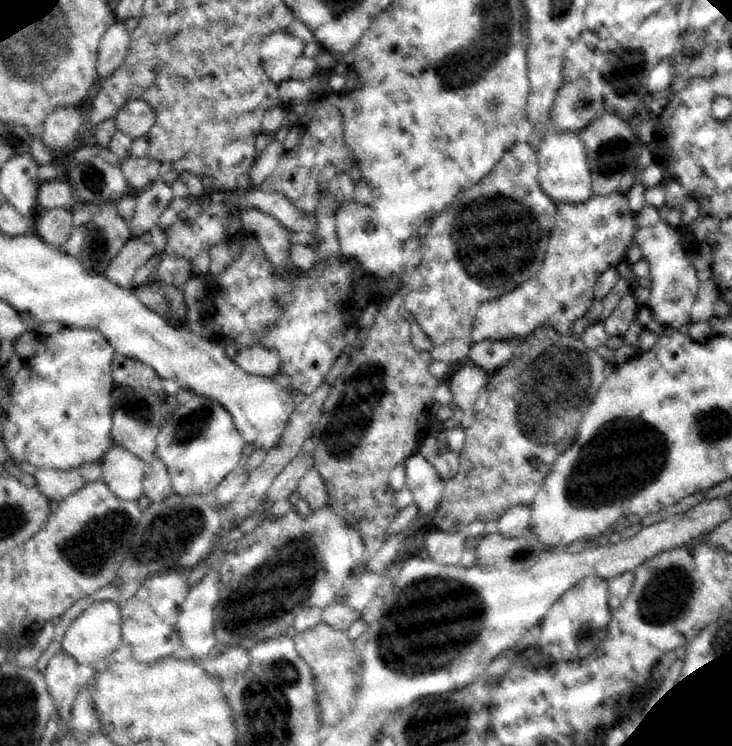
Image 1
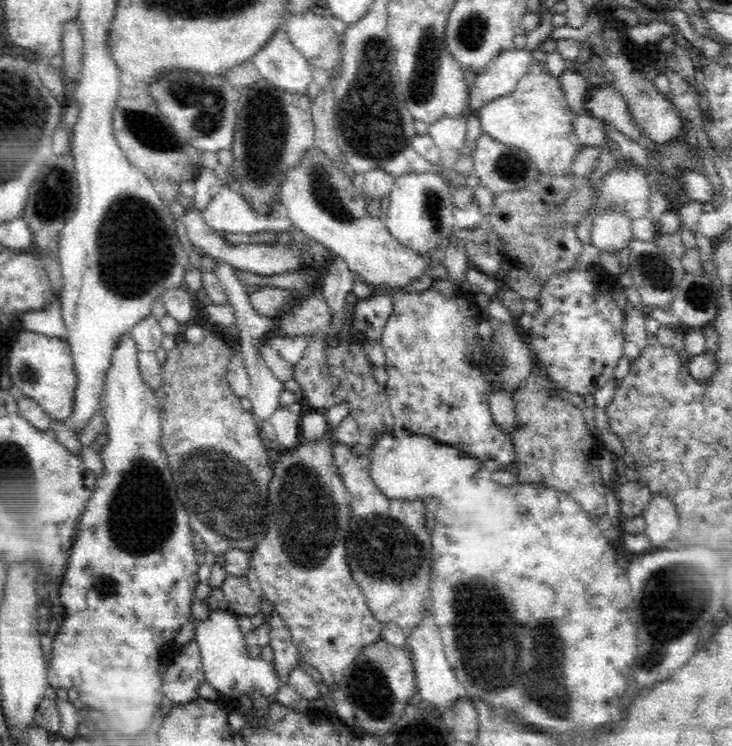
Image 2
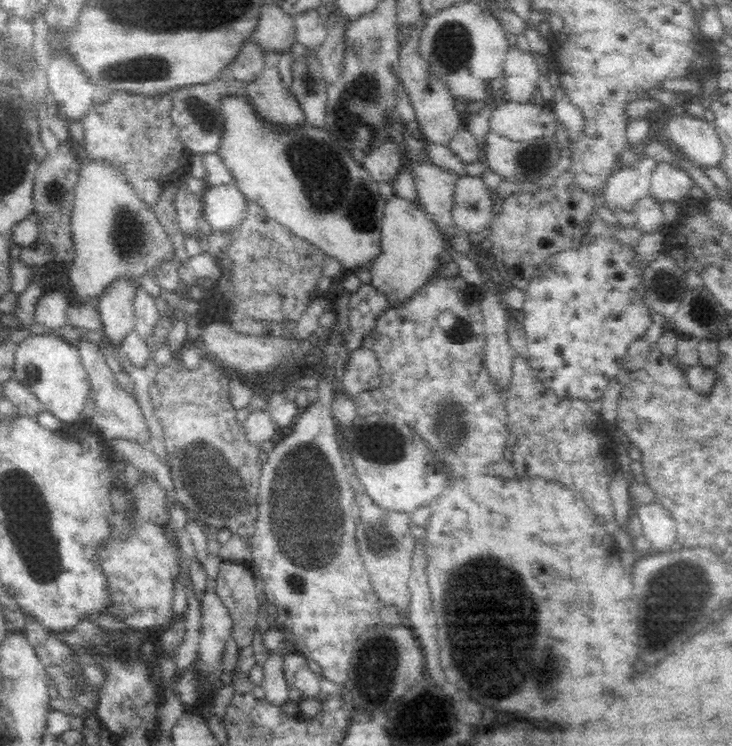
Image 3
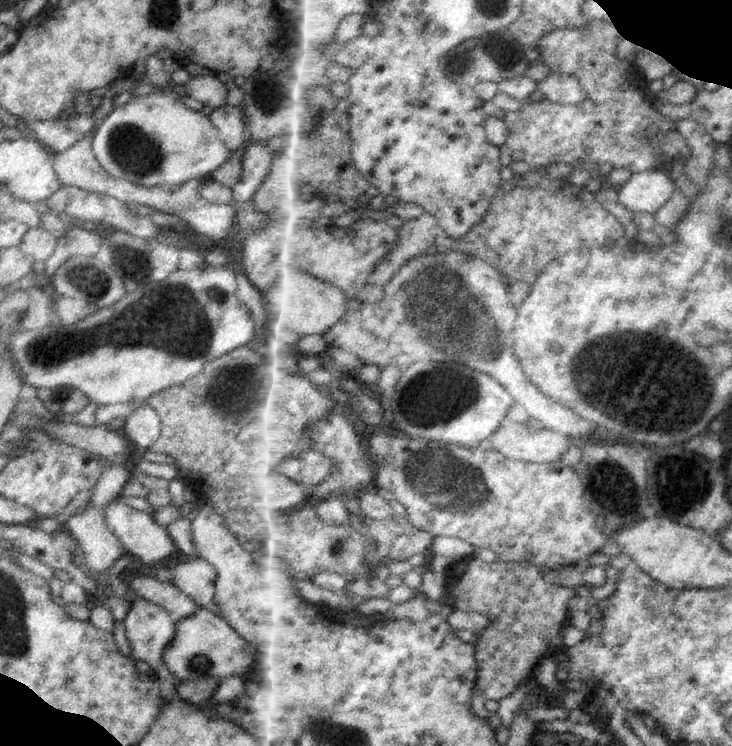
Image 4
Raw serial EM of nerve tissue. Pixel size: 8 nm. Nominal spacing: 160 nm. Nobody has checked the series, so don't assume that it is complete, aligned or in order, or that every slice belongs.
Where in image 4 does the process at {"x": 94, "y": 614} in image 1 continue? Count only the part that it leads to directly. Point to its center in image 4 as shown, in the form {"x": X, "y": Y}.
{"x": 21, "y": 166}

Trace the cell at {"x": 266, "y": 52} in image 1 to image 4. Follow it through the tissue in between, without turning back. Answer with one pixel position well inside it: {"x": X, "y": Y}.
{"x": 646, "y": 191}

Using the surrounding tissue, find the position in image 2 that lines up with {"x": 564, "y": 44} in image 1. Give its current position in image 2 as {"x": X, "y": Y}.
{"x": 488, "y": 737}

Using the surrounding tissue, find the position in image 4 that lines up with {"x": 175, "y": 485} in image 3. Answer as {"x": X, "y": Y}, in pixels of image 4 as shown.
{"x": 364, "y": 587}

